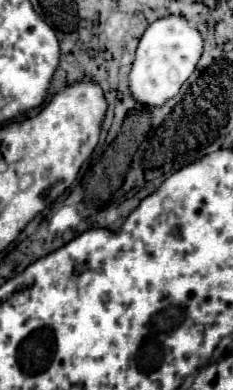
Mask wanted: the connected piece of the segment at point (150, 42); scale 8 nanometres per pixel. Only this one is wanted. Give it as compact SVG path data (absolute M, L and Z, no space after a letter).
M166 16L150 24L140 38L136 58L130 70L130 94L144 108L158 108L170 98L174 98L180 86L190 78L202 54L200 32L180 16Z

